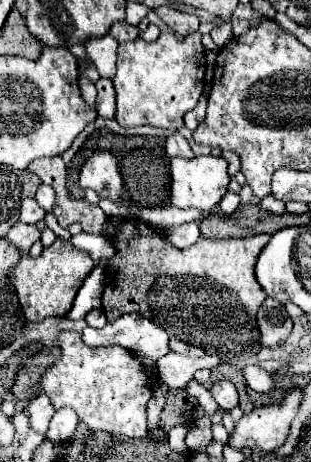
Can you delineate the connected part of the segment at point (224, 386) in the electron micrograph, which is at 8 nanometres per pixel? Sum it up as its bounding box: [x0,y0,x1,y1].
[210,380,238,412]

